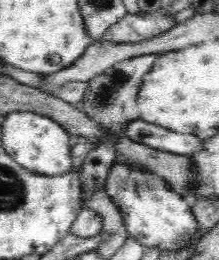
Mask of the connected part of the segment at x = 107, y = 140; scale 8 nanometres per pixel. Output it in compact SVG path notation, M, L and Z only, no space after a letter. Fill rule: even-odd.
M153 54L135 56L115 62L107 66L101 73L92 75L85 83L82 100L77 104L82 112L97 126L100 136L93 142L92 149L86 154L77 171L79 182L79 204L86 209L86 204L106 188L106 180L116 166L116 150L118 144L127 137L126 128L130 122L140 119L140 111L136 106L138 88L142 84L144 74L150 70L158 56Z

